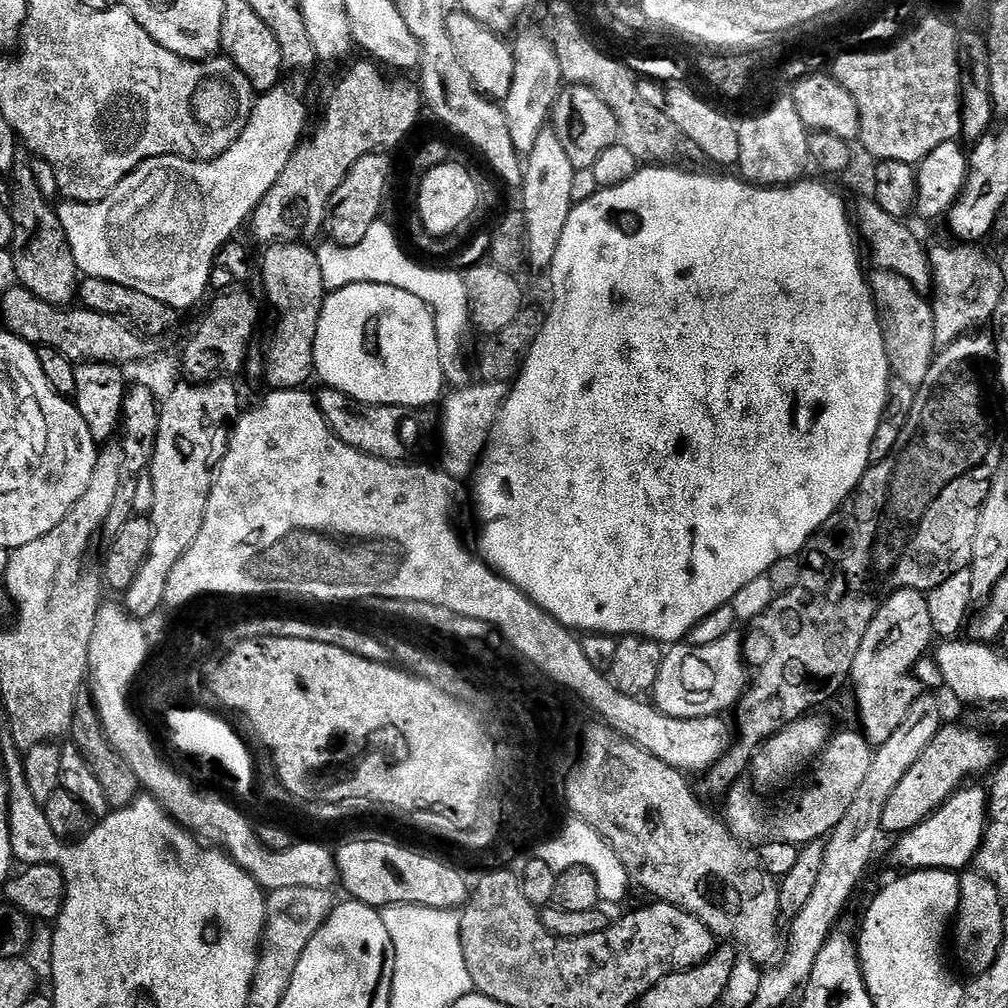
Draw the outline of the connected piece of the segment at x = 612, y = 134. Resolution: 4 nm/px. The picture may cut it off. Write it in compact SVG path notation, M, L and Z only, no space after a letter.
M576 82L571 86L573 88L565 87L557 97L551 110L550 124L555 128L558 142L562 142L572 165L578 170L590 170L594 162L598 162L598 154L617 143L620 135L618 122L614 118L614 110L606 106L595 87L584 82Z

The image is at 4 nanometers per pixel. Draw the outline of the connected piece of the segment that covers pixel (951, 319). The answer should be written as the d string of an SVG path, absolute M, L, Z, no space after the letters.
M951 242L952 244L940 244L936 249L932 248L930 252L931 265L930 272L932 272L932 284L936 287L936 293L930 296L930 303L932 306L932 314L934 316L934 330L936 331L936 342L937 345L943 346L949 344L950 341L956 340L959 336L965 335L977 326L984 326L989 323L992 319L994 310L998 308L998 302L1002 298L1002 290L1006 286L1006 281L1002 278L1002 270L1000 269L999 263L995 259L991 260L986 253L983 252L983 247L977 246L975 243L966 244L963 242Z

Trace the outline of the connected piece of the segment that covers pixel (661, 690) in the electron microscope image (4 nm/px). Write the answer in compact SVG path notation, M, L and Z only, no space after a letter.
M735 631L726 633L718 642L710 642L710 646L693 648L687 642L681 642L677 648L667 649L664 660L660 663L660 673L652 687L650 696L654 704L668 716L678 719L696 719L700 716L715 716L724 714L727 708L735 709L740 697L750 683L750 669L744 662L744 645L741 637Z

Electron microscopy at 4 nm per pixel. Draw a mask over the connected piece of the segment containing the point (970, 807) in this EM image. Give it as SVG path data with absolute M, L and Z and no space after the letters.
M965 786L954 793L932 816L903 833L896 844L896 860L904 870L943 868L964 870L975 861L976 853L984 840L988 823L989 793L980 788Z

